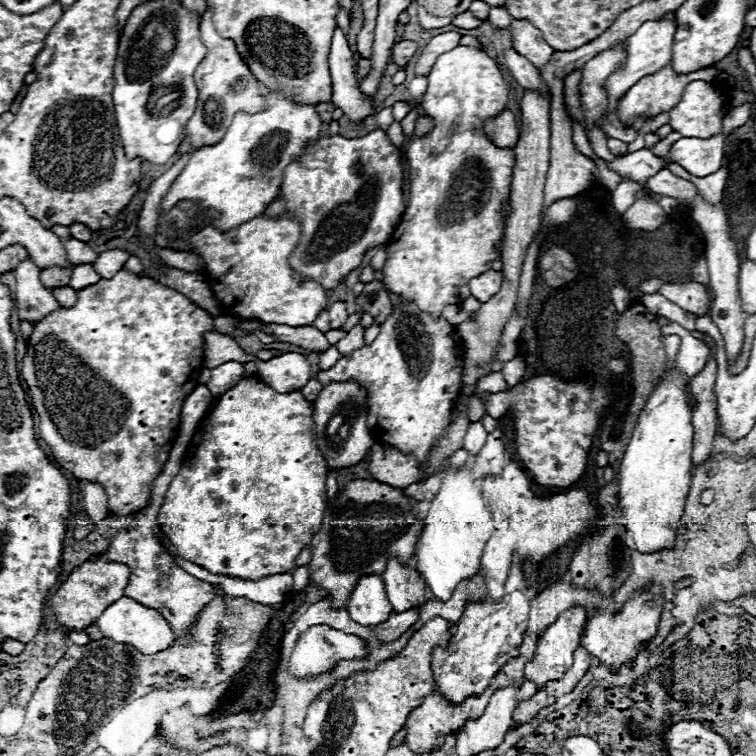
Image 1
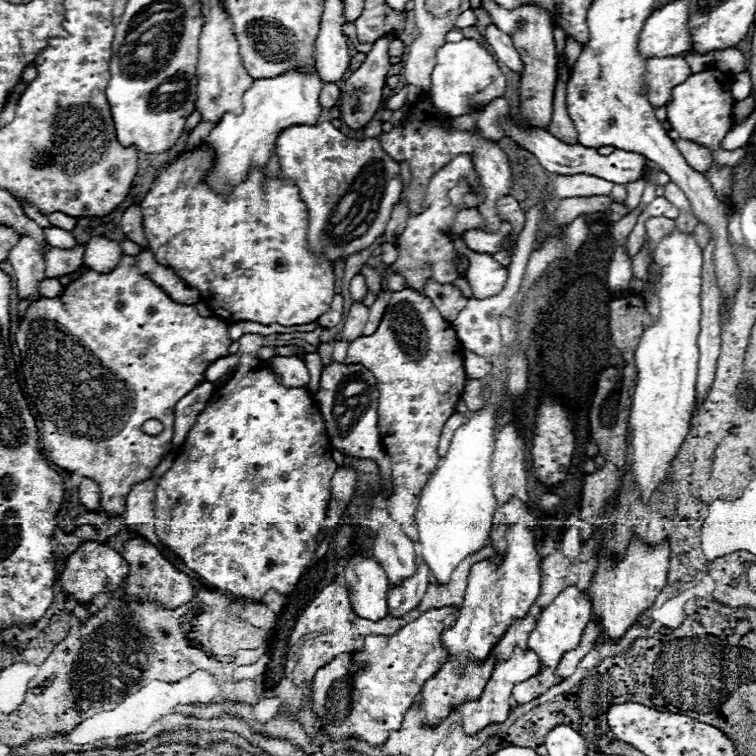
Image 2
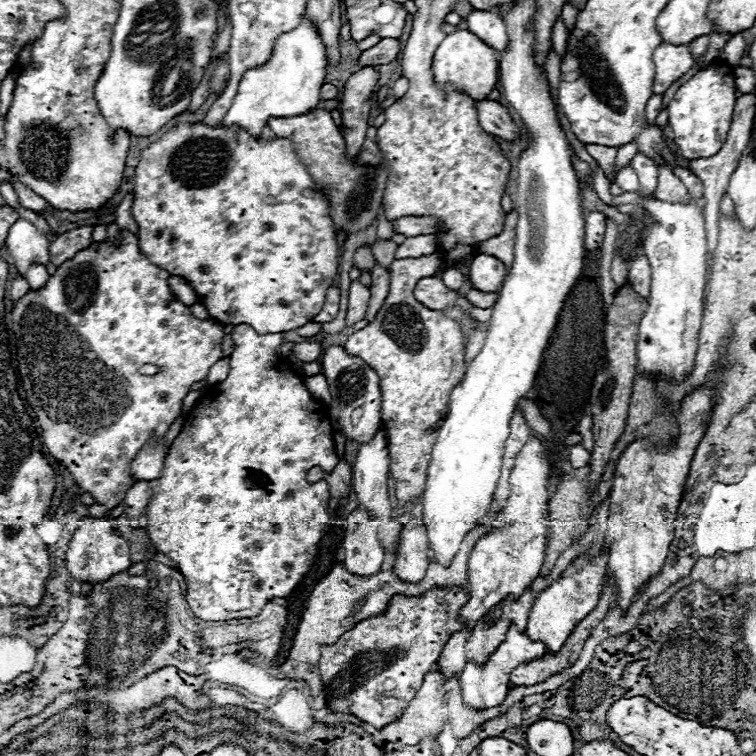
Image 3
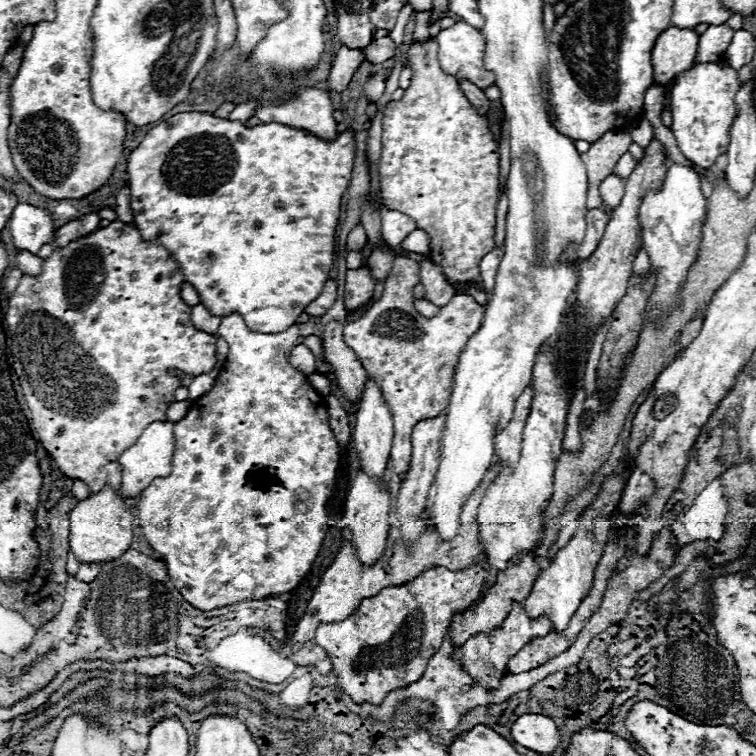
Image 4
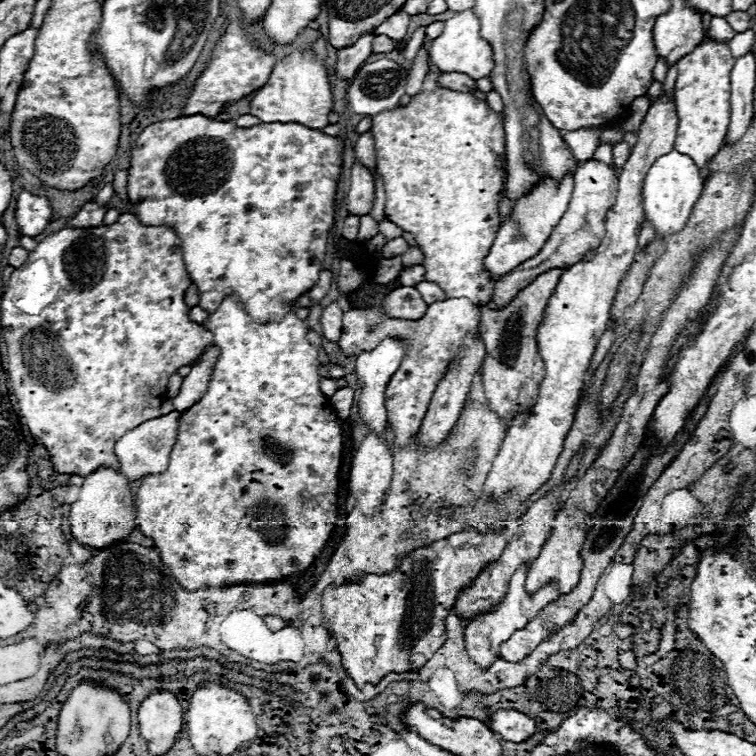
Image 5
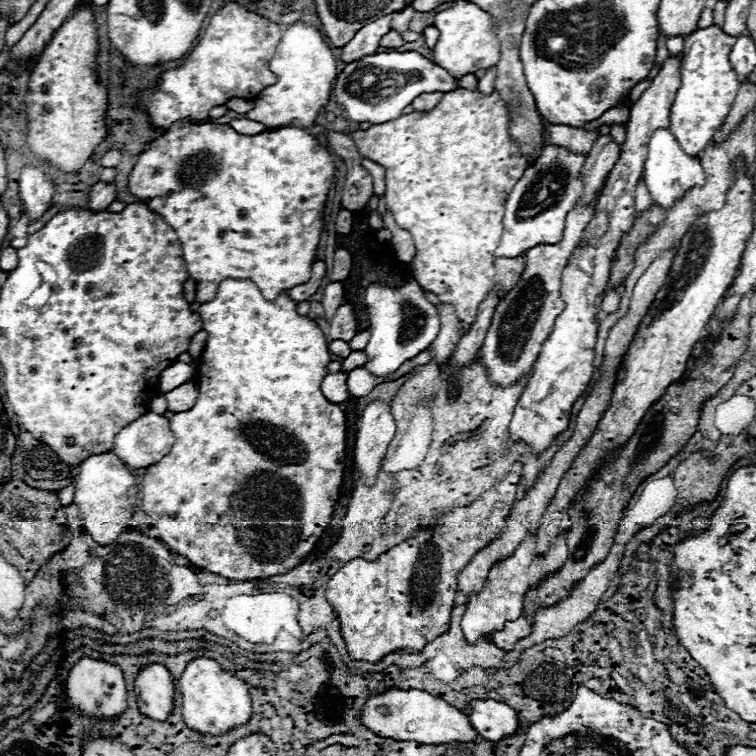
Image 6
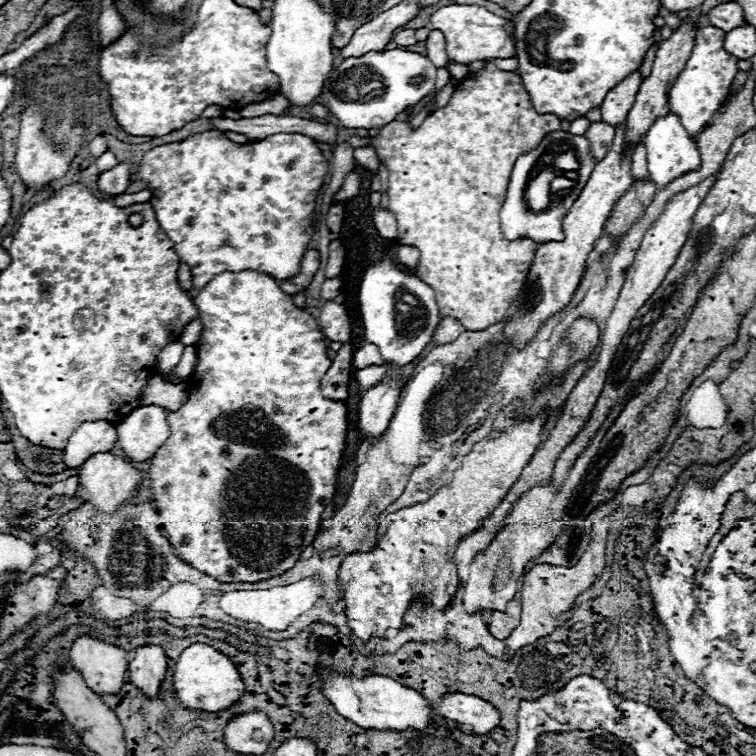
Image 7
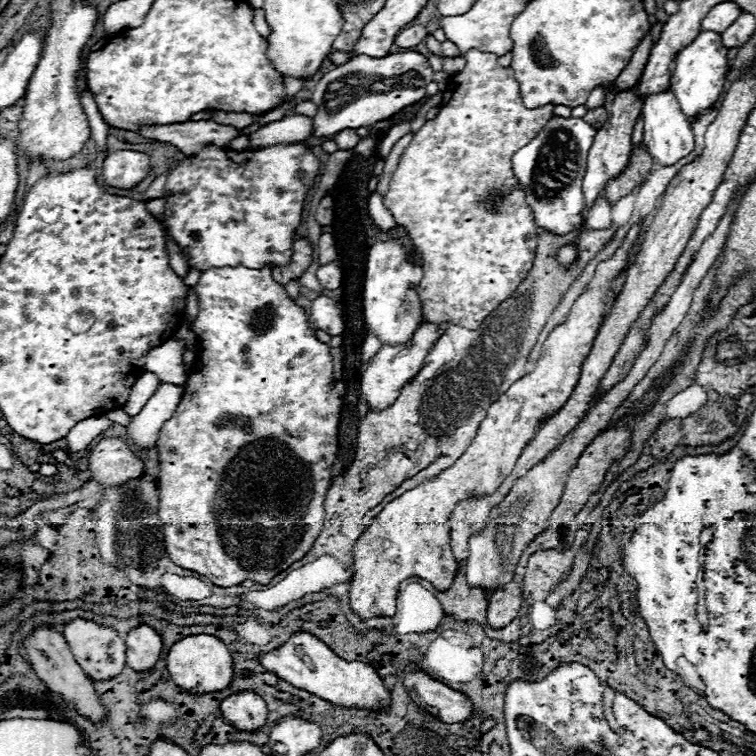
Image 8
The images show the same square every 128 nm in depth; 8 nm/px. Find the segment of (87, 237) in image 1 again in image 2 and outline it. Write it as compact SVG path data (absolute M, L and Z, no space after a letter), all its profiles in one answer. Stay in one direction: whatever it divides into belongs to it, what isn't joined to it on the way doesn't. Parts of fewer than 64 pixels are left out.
M54 212L54 214L50 214L48 220L50 220L52 226L58 226L58 228L68 230L68 232L72 232L72 230L76 228L76 218L66 216L66 214L62 214L62 212Z

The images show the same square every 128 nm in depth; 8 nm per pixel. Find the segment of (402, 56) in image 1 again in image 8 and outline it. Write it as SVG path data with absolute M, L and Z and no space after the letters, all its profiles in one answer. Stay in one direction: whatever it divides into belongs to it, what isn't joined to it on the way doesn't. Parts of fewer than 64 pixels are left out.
M410 26L410 28L402 30L402 32L398 32L394 44L400 46L400 48L412 48L412 46L418 46L424 40L426 34L428 32L426 32L424 26Z

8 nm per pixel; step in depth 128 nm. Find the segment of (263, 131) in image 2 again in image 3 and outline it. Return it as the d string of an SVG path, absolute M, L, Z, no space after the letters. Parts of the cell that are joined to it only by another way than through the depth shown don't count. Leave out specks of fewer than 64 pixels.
M304 18L302 24L276 40L272 58L262 66L246 72L238 92L220 126L238 126L254 138L262 138L262 128L270 118L290 118L314 110L320 104L320 86L326 76L326 50L316 28Z

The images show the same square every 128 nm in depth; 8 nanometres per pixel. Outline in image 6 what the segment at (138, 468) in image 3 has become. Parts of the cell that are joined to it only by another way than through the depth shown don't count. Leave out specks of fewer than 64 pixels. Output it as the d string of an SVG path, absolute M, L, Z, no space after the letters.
M146 412L134 420L134 424L128 424L122 432L118 432L114 454L128 468L138 470L160 462L170 452L174 442L176 438L170 430L170 420L166 416Z

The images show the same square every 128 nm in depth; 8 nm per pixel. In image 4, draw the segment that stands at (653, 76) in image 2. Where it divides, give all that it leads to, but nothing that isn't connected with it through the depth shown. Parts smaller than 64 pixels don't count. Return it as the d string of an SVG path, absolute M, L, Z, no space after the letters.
M670 26L656 40L652 50L654 84L666 86L678 72L690 68L698 52L698 34L694 30L678 30Z

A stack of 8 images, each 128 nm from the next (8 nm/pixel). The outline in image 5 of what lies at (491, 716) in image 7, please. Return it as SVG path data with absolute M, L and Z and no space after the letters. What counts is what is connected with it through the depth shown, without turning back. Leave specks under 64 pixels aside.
M498 710L492 720L486 722L490 730L508 742L526 742L536 732L536 720L518 710Z

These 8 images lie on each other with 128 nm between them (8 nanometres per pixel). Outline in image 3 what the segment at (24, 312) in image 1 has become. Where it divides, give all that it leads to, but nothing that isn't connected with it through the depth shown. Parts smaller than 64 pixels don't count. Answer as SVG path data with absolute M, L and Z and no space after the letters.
M18 218L12 224L6 238L6 248L10 250L20 276L24 276L32 264L48 264L48 246L50 240L24 218Z

